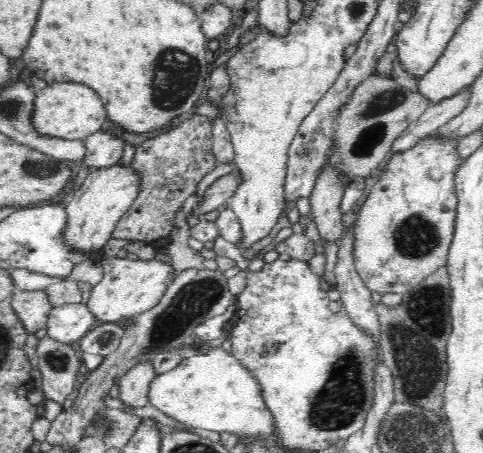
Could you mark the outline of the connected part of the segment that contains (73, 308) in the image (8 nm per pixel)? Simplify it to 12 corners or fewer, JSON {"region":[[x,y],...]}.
{"region":[[85,304],[48,311],[46,337],[77,346],[97,322]]}

